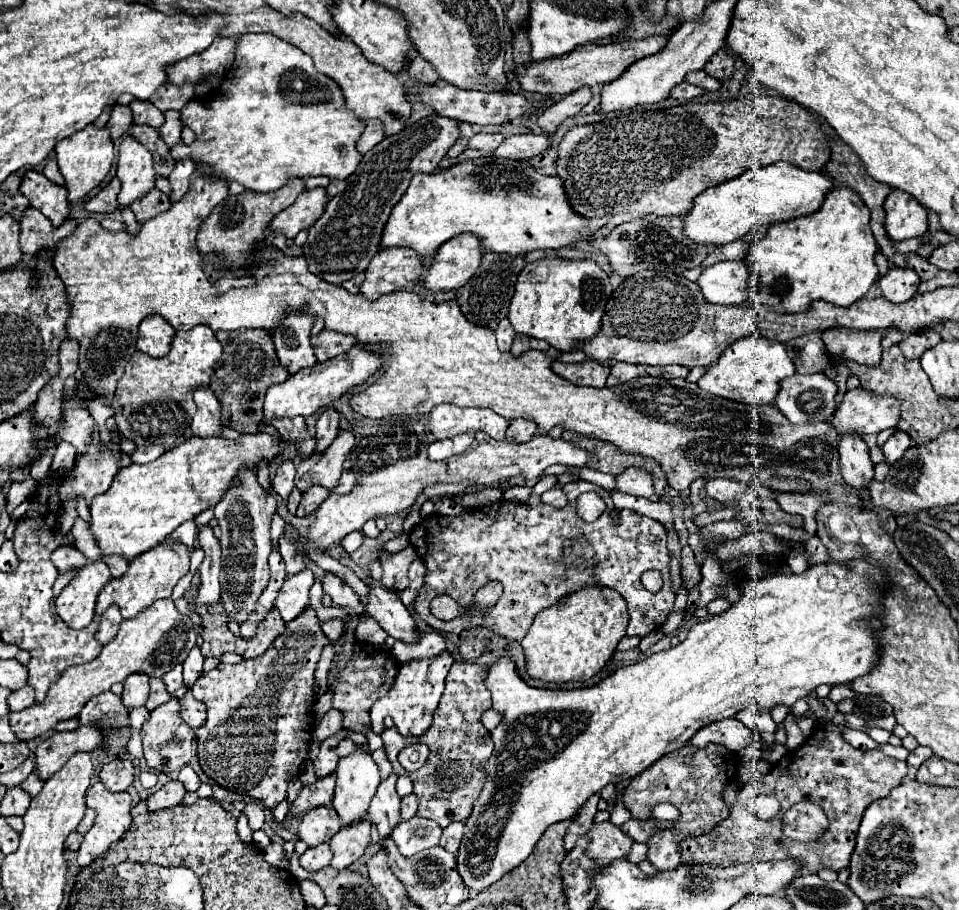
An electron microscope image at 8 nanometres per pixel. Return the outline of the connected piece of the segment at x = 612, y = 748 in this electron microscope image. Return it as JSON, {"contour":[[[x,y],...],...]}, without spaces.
{"contour":[[[852,560],[848,564],[840,564],[840,562],[824,562],[824,564],[812,564],[808,566],[802,574],[776,574],[776,576],[768,576],[768,578],[760,578],[750,582],[744,590],[738,602],[734,602],[726,612],[718,614],[718,616],[710,616],[704,622],[698,622],[696,626],[692,626],[692,630],[688,632],[686,640],[682,644],[678,644],[676,648],[664,650],[664,652],[656,652],[648,658],[642,658],[630,666],[622,666],[618,668],[614,674],[610,674],[608,678],[604,678],[600,684],[590,686],[590,688],[576,688],[576,690],[548,690],[548,688],[532,688],[528,686],[520,676],[518,676],[518,668],[512,656],[500,656],[494,664],[490,664],[488,668],[488,676],[484,680],[486,688],[492,694],[492,708],[496,712],[502,714],[502,722],[490,732],[492,740],[494,740],[494,754],[486,764],[486,772],[488,772],[488,780],[484,784],[484,790],[480,794],[480,798],[474,802],[474,810],[472,816],[466,820],[466,832],[464,832],[464,840],[460,844],[458,850],[458,872],[464,880],[464,884],[468,888],[474,890],[484,890],[490,884],[494,884],[496,880],[500,880],[506,872],[510,872],[512,868],[516,868],[518,864],[522,864],[528,854],[534,850],[536,842],[540,840],[542,832],[546,830],[546,826],[566,820],[572,814],[576,814],[576,810],[594,794],[600,792],[608,782],[622,782],[628,778],[638,776],[642,770],[646,770],[650,764],[654,764],[660,756],[678,750],[680,746],[684,746],[702,726],[708,726],[716,720],[724,720],[724,718],[734,718],[740,710],[748,708],[748,706],[760,706],[764,710],[772,710],[774,706],[788,706],[789,713],[784,721],[784,728],[787,734],[787,742],[785,744],[789,752],[805,743],[805,735],[798,728],[796,721],[792,716],[792,706],[796,700],[806,698],[808,694],[812,694],[816,690],[816,686],[820,684],[828,684],[828,686],[838,686],[838,684],[850,684],[852,680],[868,674],[870,670],[876,668],[876,664],[880,662],[880,630],[884,628],[882,624],[882,614],[884,614],[884,598],[888,594],[888,588],[892,588],[890,576],[886,576],[884,570],[880,570],[878,566],[872,566],[870,562],[864,560]]]}

